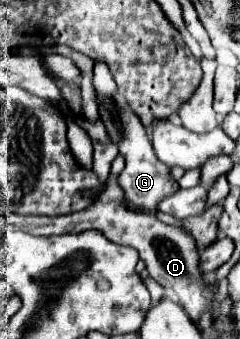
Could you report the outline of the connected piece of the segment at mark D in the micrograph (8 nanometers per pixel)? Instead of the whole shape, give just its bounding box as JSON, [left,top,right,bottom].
[27,181,215,321]

